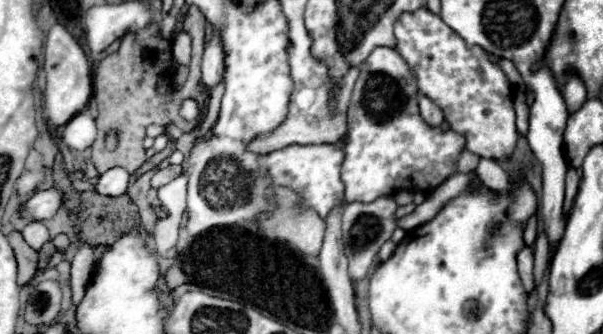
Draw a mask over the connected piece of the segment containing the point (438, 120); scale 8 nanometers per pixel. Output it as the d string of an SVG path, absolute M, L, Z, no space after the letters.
M420 96L420 114L430 126L440 126L444 122L444 112L428 96Z

